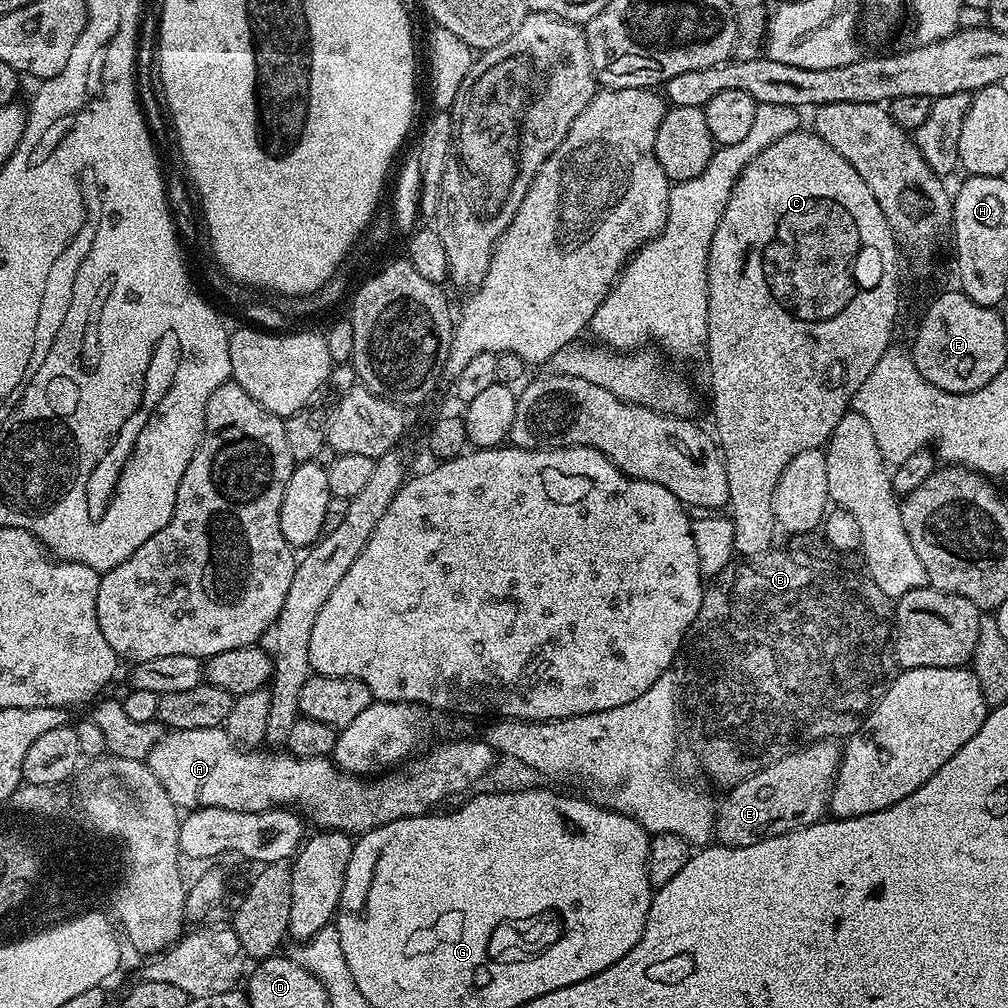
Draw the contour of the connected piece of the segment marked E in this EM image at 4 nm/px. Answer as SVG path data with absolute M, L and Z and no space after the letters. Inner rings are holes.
M835 739L813 740L787 752L783 758L775 760L758 774L746 778L738 786L727 789L725 796L728 797L722 802L720 800L715 809L715 839L728 848L754 846L754 842L762 842L766 838L774 838L811 824L821 823L830 808L832 788L836 784L841 755L841 745Z

